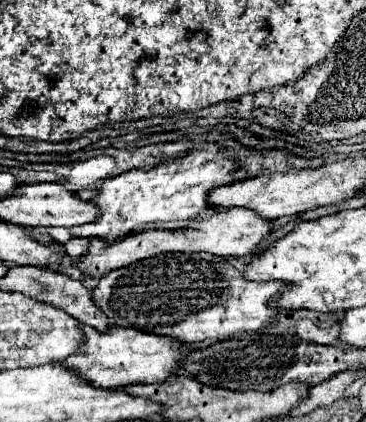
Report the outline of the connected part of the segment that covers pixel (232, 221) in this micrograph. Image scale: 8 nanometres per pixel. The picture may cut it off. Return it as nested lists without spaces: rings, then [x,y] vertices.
[[[235,207],[229,211],[221,211],[215,213],[213,217],[193,223],[185,229],[155,229],[155,227],[141,227],[135,229],[133,233],[119,237],[117,241],[101,241],[101,239],[91,239],[89,241],[89,249],[85,251],[85,255],[81,255],[79,259],[73,259],[73,267],[79,269],[83,275],[99,279],[105,275],[105,271],[113,271],[113,269],[121,269],[125,265],[137,263],[141,259],[147,257],[155,257],[159,253],[197,253],[197,251],[205,251],[211,255],[219,255],[219,257],[243,257],[249,255],[257,249],[257,245],[271,233],[271,223],[261,219],[257,213],[243,209],[243,207]]]

